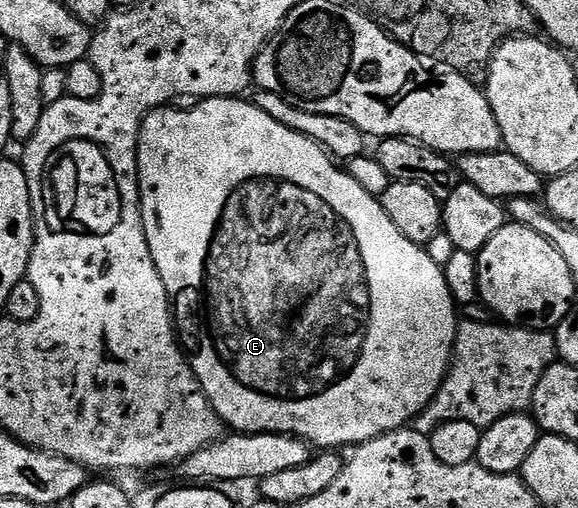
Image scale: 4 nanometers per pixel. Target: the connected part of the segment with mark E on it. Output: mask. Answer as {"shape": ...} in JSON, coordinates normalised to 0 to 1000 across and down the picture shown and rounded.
{"shape":[[[422,191],[407,193],[358,193],[343,199],[341,209],[330,220],[310,220],[298,213],[273,213],[244,238],[244,258],[237,270],[237,360],[244,364],[244,431],[254,465],[254,480],[261,504],[268,512],[268,528],[275,528],[275,543],[289,567],[296,589],[296,616],[303,628],[303,657],[310,667],[310,679],[334,726],[334,738],[355,774],[356,783],[369,799],[369,809],[391,841],[410,850],[426,854],[503,854],[509,862],[524,862],[542,882],[590,882],[583,878],[604,878],[616,882],[628,870],[640,870],[644,862],[654,862],[664,854],[675,854],[678,846],[692,846],[706,841],[715,825],[725,821],[746,795],[746,787],[760,772],[763,754],[777,732],[777,717],[784,701],[784,673],[791,665],[794,640],[792,604],[787,600],[780,575],[773,567],[773,551],[765,524],[753,520],[746,504],[739,504],[734,484],[721,484],[683,441],[676,441],[676,425],[663,417],[657,396],[645,390],[571,305],[564,303],[548,281],[531,268],[469,236],[462,220],[455,220],[436,199],[422,201]]]}

